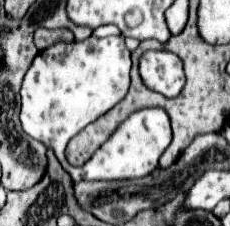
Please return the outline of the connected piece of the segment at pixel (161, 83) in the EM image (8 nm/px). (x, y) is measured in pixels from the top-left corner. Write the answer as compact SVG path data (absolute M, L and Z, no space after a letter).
M147 51L139 61L139 75L151 91L175 97L185 85L183 63L169 51Z

